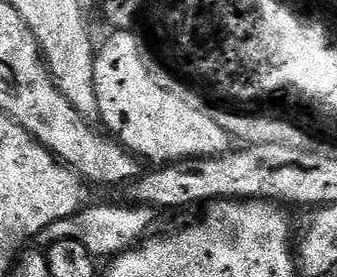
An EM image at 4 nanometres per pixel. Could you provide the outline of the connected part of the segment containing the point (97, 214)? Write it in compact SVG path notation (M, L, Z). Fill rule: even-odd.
M97 204L94 208L82 207L75 216L68 216L62 220L51 222L51 226L43 226L35 238L38 249L47 250L55 242L74 240L83 242L94 258L111 258L119 252L126 252L135 248L142 240L150 235L149 227L153 224L154 209L148 206L128 206L120 208L117 204Z

